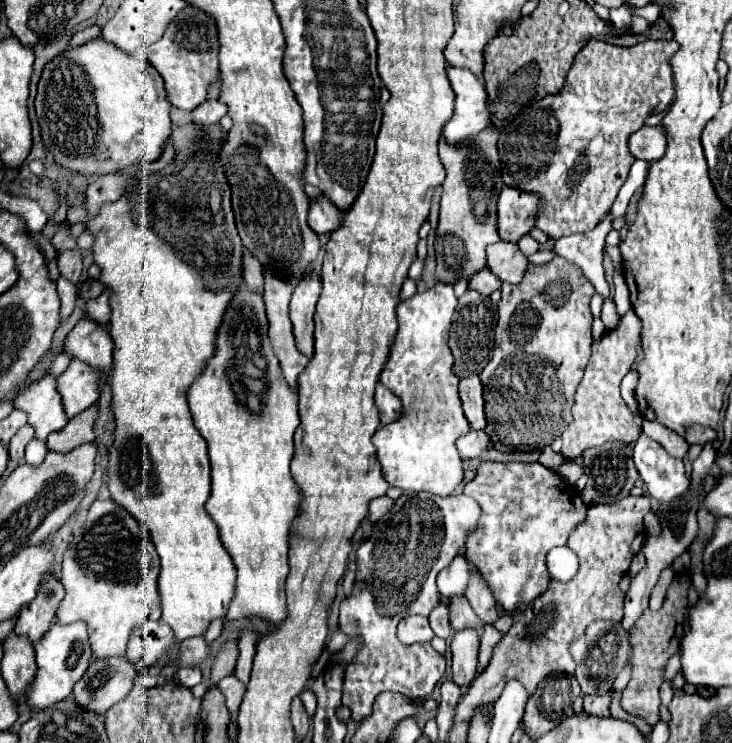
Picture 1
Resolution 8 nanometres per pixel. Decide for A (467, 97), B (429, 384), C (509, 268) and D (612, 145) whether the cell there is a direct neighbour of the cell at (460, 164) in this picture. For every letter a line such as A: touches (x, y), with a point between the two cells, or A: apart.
A: touches (465, 140)
B: touches (444, 282)
C: touches (486, 253)
D: touches (499, 157)

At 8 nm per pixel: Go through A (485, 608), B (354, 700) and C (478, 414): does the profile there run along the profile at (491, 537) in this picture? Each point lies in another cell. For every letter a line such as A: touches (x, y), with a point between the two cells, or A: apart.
A: touches (489, 589)
B: touches (480, 515)
C: apart

